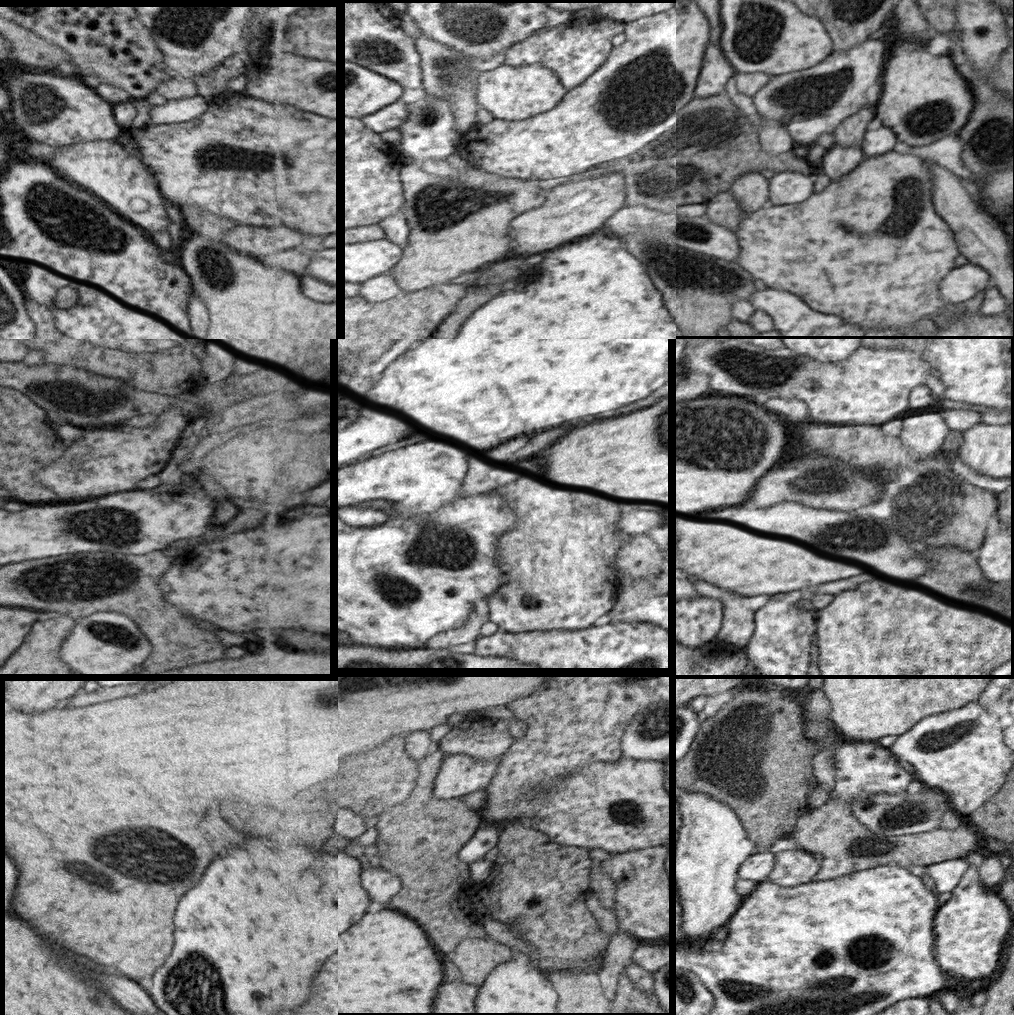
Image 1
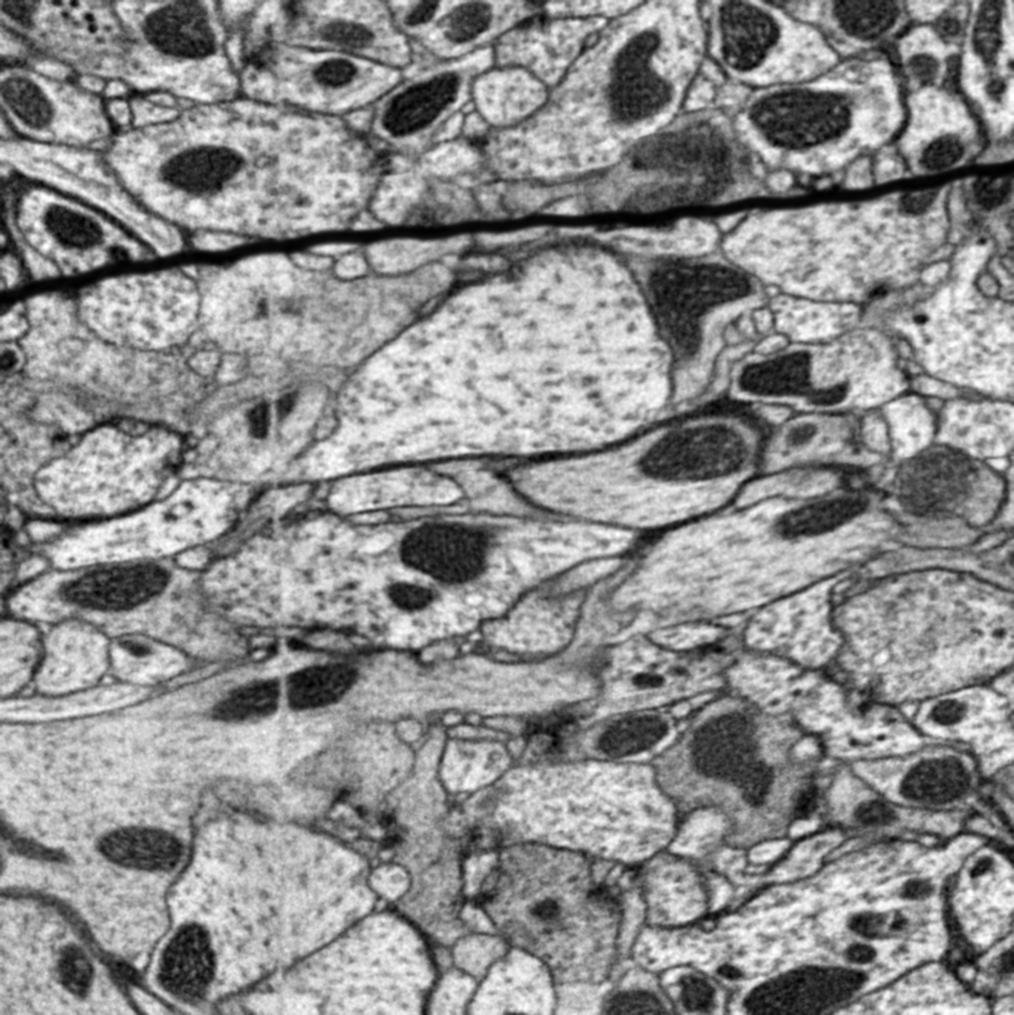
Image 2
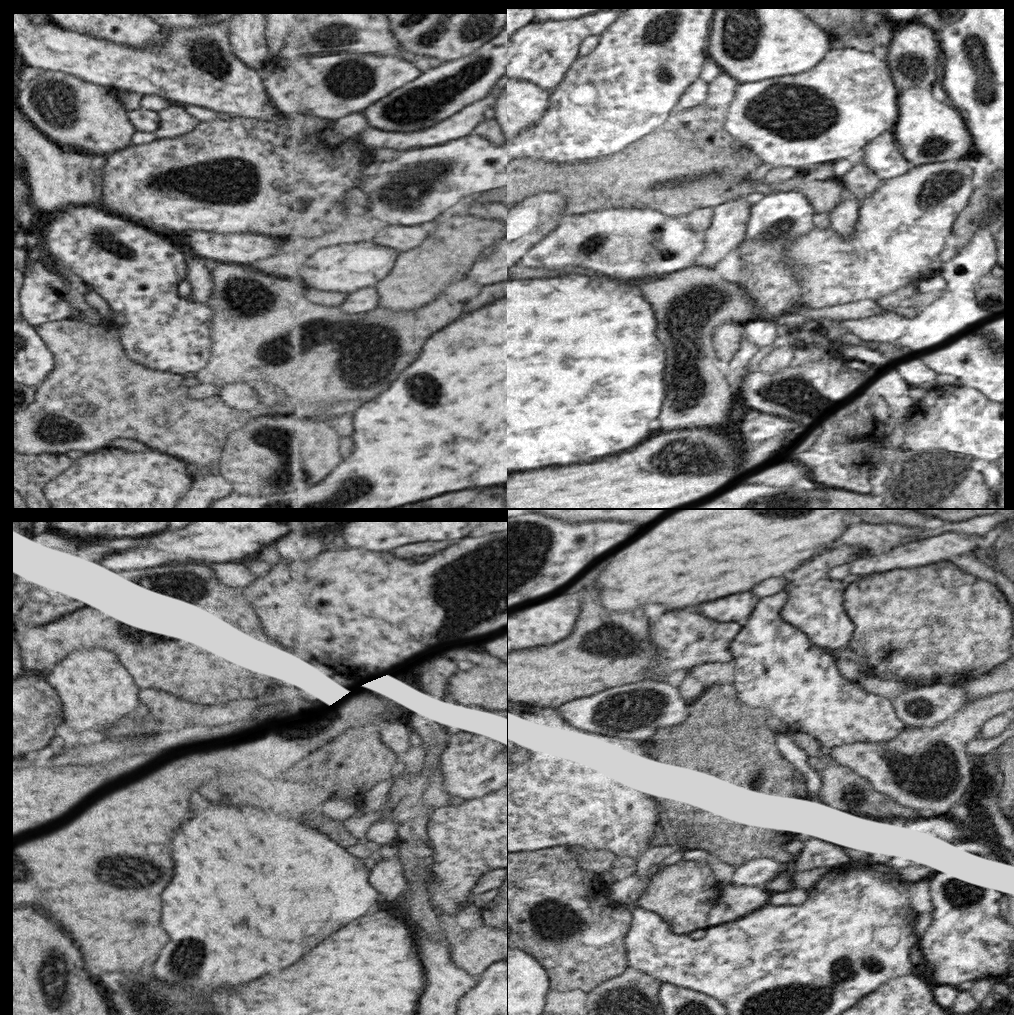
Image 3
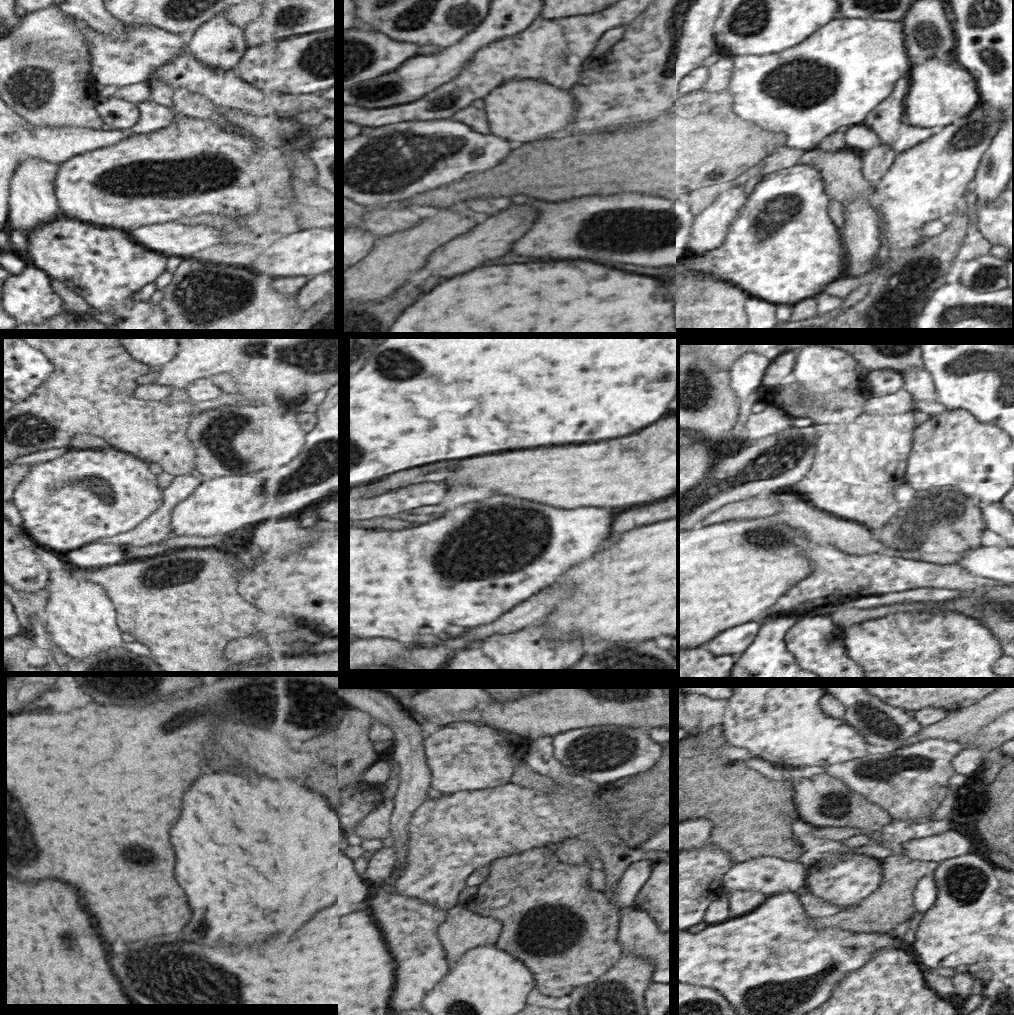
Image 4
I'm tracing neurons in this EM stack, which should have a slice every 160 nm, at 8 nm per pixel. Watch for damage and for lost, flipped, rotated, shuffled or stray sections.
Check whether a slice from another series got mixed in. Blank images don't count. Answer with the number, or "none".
none

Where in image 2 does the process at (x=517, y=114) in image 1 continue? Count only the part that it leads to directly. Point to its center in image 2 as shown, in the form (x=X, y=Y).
(x=504, y=96)

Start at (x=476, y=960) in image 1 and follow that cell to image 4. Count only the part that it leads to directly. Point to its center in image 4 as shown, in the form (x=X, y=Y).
(x=462, y=930)

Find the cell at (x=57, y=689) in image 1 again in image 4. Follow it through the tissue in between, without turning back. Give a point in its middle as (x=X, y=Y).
(x=79, y=618)

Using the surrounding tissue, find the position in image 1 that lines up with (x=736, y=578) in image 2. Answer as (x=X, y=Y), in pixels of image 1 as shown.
(x=742, y=561)

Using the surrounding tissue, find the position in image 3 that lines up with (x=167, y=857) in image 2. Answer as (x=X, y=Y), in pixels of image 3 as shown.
(x=159, y=877)

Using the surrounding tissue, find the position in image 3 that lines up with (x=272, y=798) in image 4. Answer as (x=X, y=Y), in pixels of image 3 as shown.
(x=263, y=818)

